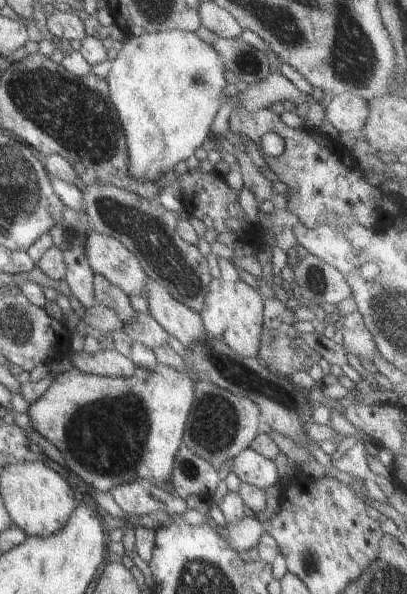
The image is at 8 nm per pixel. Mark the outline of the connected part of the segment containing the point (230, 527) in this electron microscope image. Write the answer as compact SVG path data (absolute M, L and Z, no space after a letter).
M244 516L237 522L224 522L222 526L215 526L215 532L223 538L223 542L233 550L239 552L252 549L257 544L259 536L263 534L264 524L253 516Z

